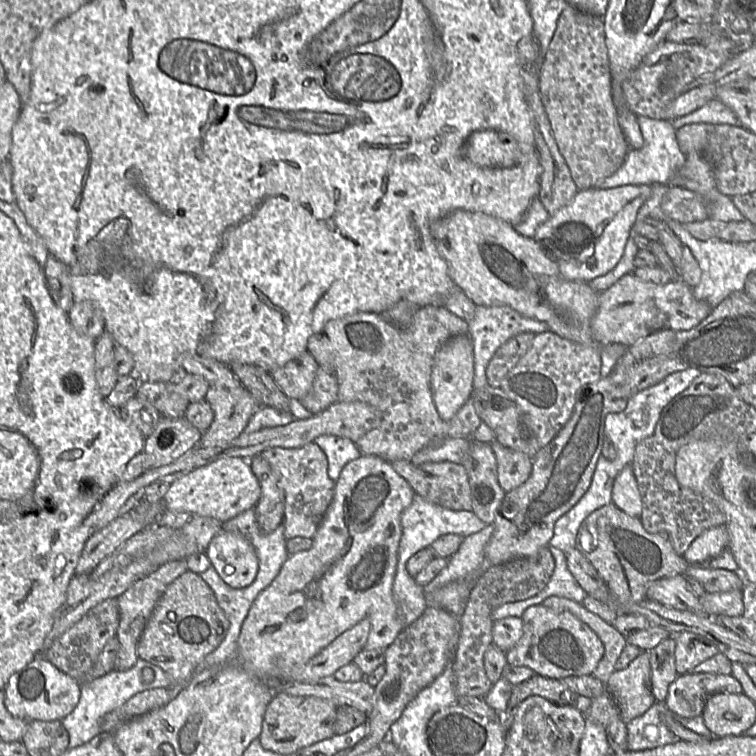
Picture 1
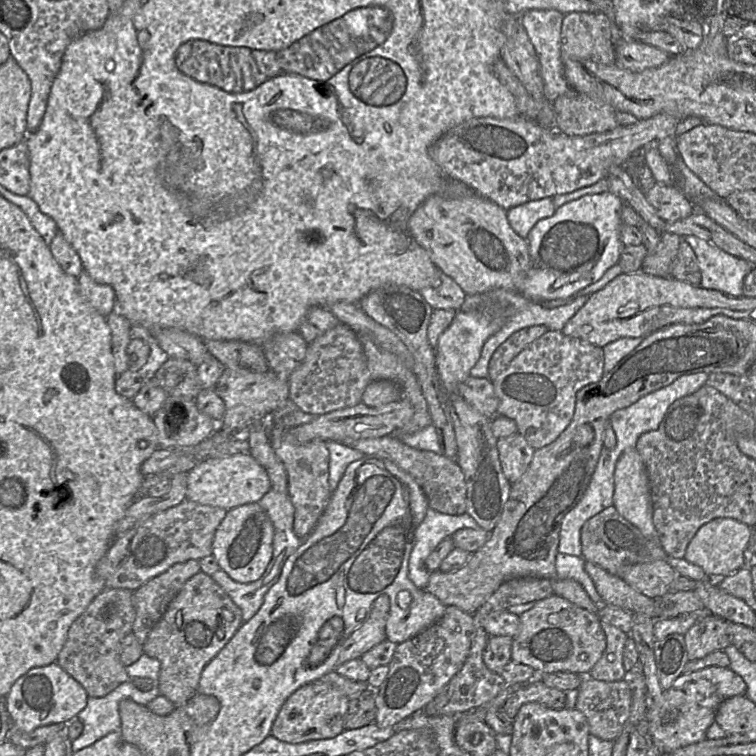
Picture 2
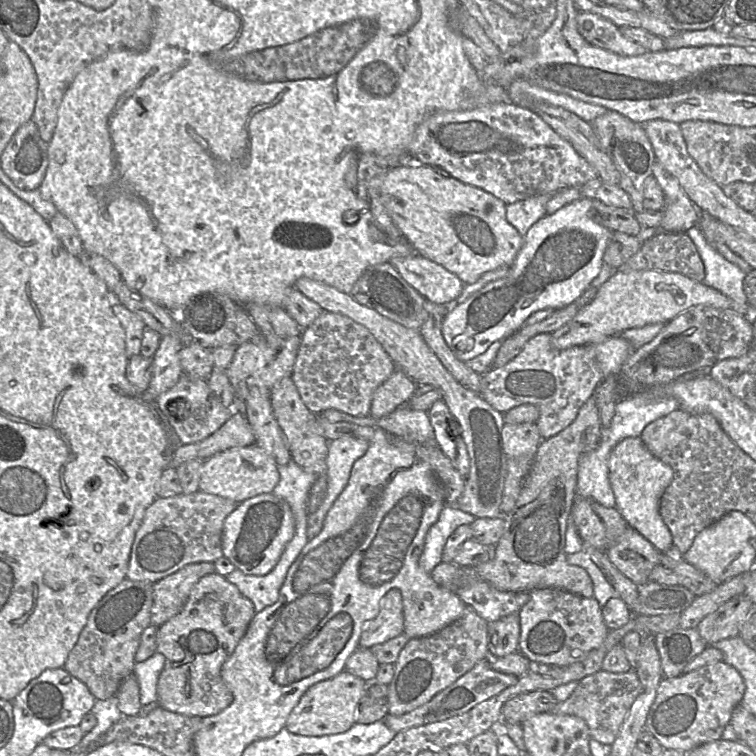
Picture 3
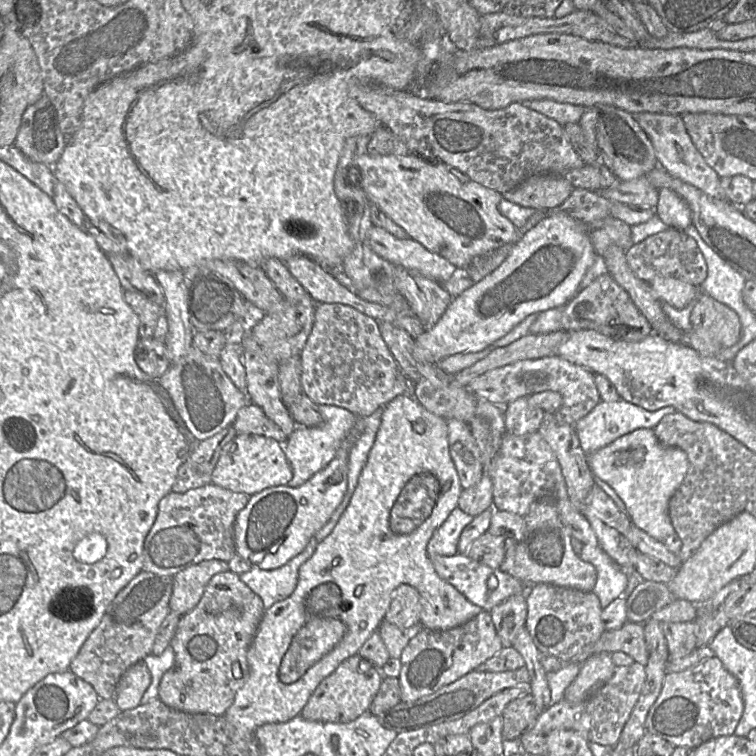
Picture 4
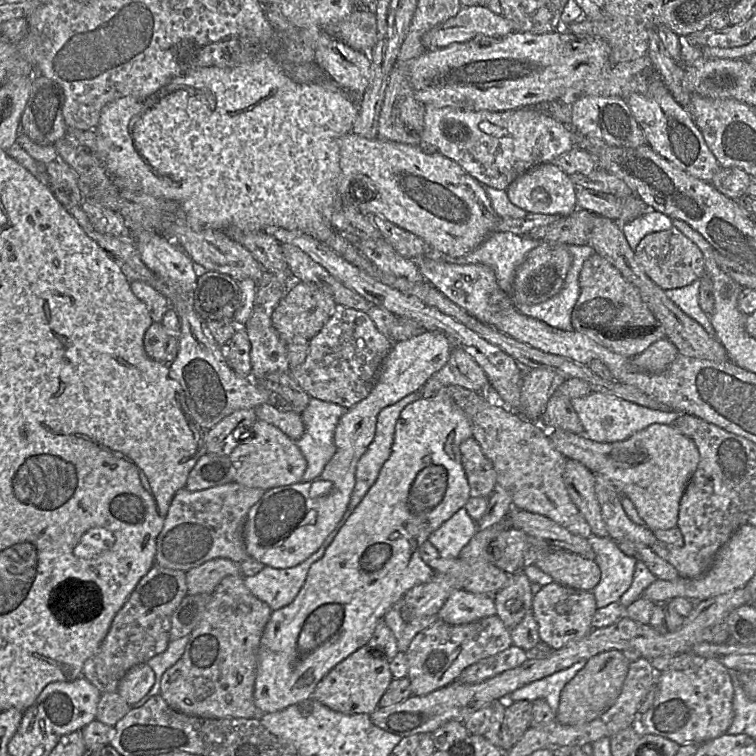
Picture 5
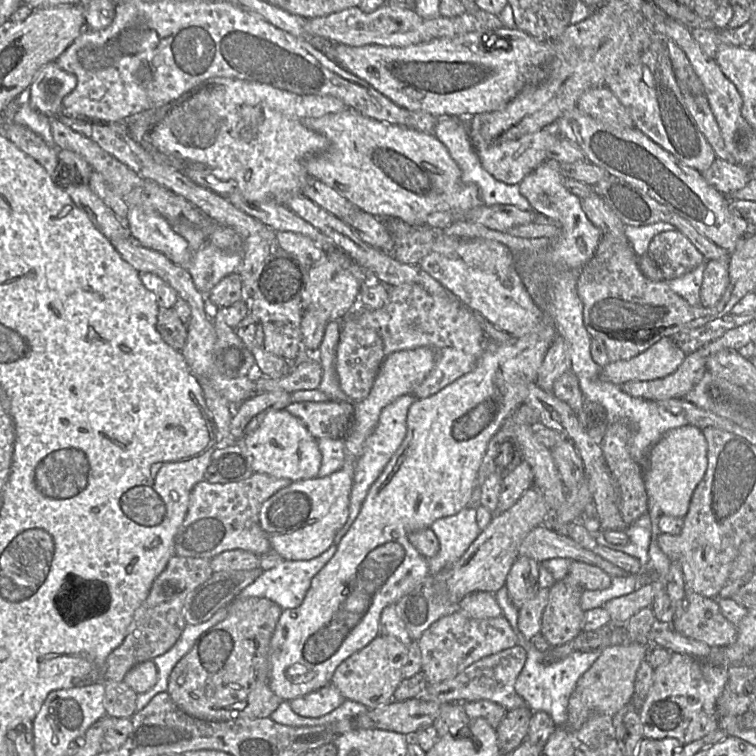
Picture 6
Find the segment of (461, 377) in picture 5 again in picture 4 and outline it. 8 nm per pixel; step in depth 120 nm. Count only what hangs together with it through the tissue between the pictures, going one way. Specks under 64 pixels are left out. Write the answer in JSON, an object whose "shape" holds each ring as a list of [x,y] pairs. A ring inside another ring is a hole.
{"shape":[[[558,355],[521,360],[515,363],[493,369],[473,379],[467,388],[480,400],[486,400],[497,407],[504,408],[521,397],[551,390],[561,394],[562,404],[555,411],[556,418],[561,423],[574,425],[586,416],[600,401],[595,384],[595,374]]]}

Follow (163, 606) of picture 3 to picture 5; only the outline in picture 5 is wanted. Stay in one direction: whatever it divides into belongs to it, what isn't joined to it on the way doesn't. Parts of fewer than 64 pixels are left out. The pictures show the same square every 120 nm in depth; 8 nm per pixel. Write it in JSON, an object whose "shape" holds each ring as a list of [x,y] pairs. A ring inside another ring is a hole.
{"shape":[[[215,558],[185,572],[187,595],[212,594],[219,582],[231,575],[240,575],[239,563]]]}

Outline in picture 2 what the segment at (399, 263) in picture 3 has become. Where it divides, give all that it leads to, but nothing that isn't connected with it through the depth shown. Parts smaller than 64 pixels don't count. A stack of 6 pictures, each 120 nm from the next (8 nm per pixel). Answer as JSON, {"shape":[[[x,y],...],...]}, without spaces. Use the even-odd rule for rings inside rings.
{"shape":[[[439,272],[433,285],[418,291],[433,309],[458,311],[466,293],[449,276]]]}

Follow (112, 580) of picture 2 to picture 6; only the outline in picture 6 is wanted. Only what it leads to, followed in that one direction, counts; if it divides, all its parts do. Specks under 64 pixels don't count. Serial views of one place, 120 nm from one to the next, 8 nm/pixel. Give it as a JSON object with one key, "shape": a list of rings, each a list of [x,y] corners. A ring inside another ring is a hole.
{"shape":[[[262,473],[225,484],[201,481],[191,490],[186,516],[174,538],[174,555],[178,557],[213,557],[229,550],[245,550],[257,556],[268,553],[270,542],[259,524],[260,508],[268,498],[293,481]]]}

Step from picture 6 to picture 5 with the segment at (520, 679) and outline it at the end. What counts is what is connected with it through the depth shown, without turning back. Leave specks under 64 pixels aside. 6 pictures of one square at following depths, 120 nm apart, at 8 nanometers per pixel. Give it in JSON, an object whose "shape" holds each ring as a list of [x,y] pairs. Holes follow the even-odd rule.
{"shape":[[[581,660],[566,669],[555,672],[515,690],[507,697],[508,702],[519,700],[529,700],[533,702],[536,699],[544,699],[551,709],[557,713],[562,689],[584,668],[587,661],[588,660]]]}

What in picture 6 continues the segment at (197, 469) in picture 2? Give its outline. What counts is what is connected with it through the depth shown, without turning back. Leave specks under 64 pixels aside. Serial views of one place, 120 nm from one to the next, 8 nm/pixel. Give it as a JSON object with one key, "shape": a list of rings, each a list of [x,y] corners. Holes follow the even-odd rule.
{"shape":[[[286,409],[267,412],[254,430],[244,434],[242,444],[251,456],[254,473],[286,478],[295,482],[316,478],[321,466],[322,456],[317,439],[299,418]]]}

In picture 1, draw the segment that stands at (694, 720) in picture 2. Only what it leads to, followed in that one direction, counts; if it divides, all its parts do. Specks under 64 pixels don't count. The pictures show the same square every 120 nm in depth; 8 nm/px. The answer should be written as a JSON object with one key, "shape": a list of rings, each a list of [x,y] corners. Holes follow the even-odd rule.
{"shape":[[[688,672],[669,685],[664,704],[679,717],[693,718],[701,716],[707,699],[719,692],[742,693],[742,686],[731,674]]]}

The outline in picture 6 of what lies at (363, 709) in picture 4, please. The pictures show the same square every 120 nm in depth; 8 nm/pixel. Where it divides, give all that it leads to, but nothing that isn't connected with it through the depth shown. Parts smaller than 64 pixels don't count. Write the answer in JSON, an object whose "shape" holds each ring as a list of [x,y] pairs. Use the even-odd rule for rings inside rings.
{"shape":[[[378,635],[364,648],[349,656],[338,665],[331,678],[345,700],[363,704],[368,709],[385,705],[393,698],[393,693],[403,679],[402,667],[408,646],[389,635]]]}

